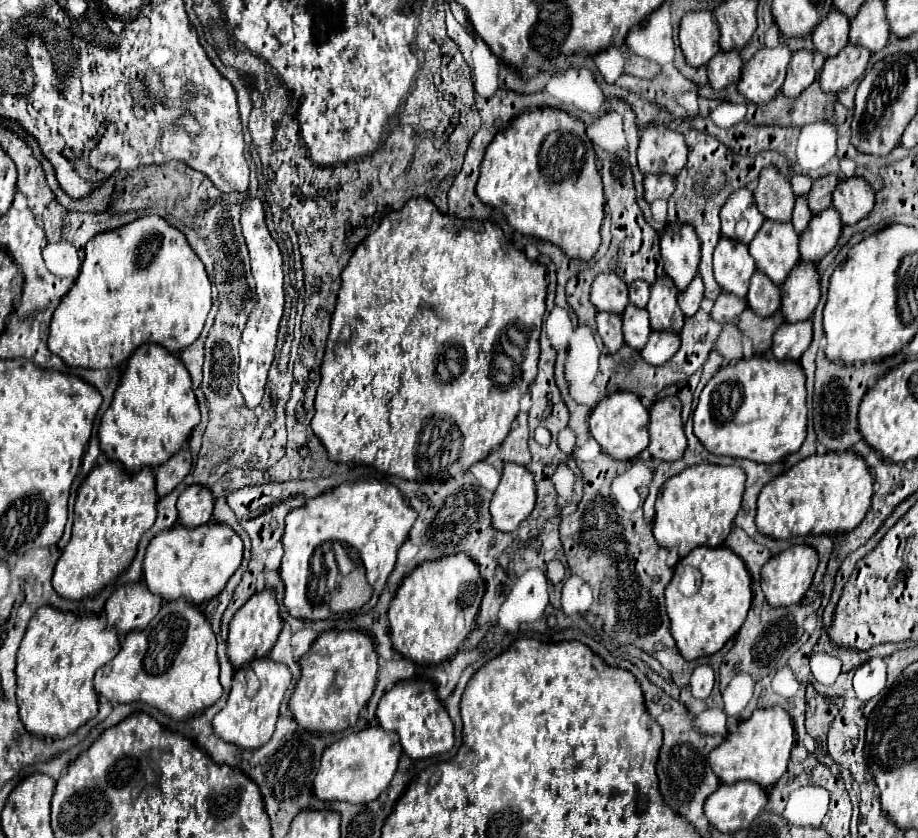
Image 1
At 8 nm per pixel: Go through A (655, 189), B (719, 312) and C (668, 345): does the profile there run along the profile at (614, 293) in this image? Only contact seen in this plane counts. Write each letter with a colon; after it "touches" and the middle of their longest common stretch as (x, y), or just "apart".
A: apart
B: apart
C: apart

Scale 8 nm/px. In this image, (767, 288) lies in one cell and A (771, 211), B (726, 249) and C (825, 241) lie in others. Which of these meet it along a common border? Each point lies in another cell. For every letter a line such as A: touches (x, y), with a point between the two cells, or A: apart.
A: apart
B: touches (749, 284)
C: apart

